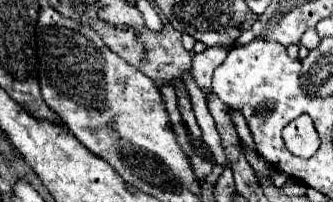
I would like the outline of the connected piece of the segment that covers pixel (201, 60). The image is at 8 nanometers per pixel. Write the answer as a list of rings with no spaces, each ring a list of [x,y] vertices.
[[[208,47],[192,59],[192,75],[206,97],[212,93],[212,73],[218,65],[222,65],[226,55],[228,51],[222,47]]]

